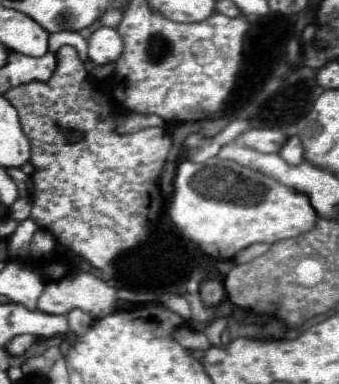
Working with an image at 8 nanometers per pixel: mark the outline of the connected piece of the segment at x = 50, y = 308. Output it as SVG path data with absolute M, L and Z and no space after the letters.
M81 272L73 278L49 282L39 296L37 308L45 314L69 314L79 308L97 320L109 314L117 300L119 296L115 288L91 272Z

